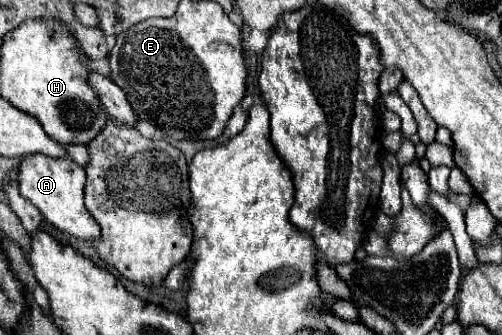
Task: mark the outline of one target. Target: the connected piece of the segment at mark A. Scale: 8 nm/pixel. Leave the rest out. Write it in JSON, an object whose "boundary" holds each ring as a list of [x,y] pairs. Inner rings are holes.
{"boundary":[[[33,154],[27,156],[19,166],[19,192],[23,198],[27,198],[33,206],[39,208],[47,222],[79,240],[95,240],[99,238],[99,224],[85,210],[83,202],[85,180],[87,180],[85,170],[77,166],[77,162],[73,162],[71,158],[53,160],[41,154]]]}

